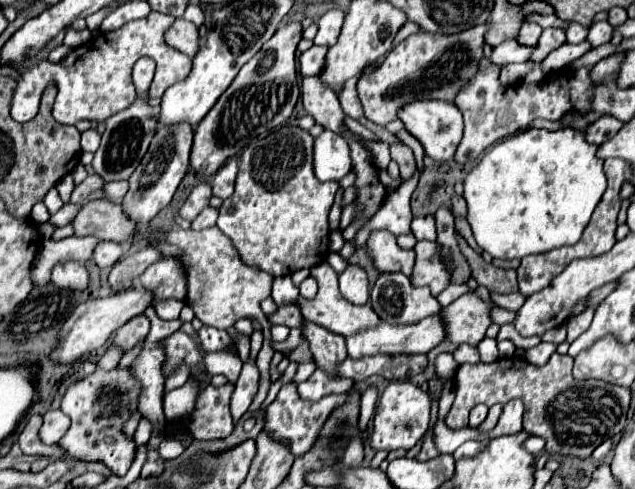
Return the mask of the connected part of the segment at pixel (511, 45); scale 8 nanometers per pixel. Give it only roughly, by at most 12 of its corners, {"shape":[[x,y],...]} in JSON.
{"shape":[[506,39],[492,49],[496,65],[522,63],[532,49]]}

